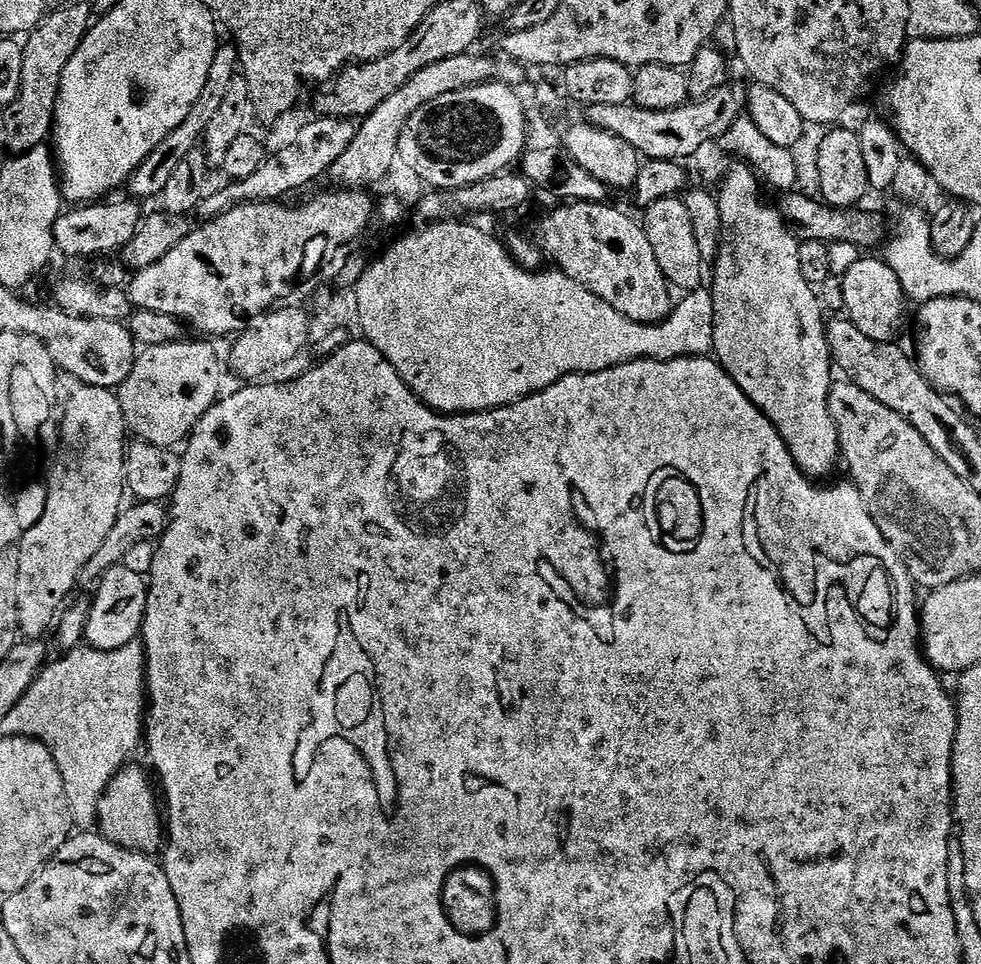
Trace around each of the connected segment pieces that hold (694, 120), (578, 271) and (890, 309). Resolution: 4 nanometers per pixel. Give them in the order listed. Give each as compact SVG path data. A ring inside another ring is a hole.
M717 91L707 99L697 99L679 108L652 112L627 103L620 105L593 104L587 109L587 123L605 129L624 139L645 161L681 162L692 158L703 144L711 145L715 136L723 137L745 111L745 97L736 92Z
M568 202L560 206L564 208L550 213L541 222L539 247L547 259L549 256L556 263L553 265L559 271L565 272L574 282L602 298L602 302L618 310L618 314L622 314L627 320L632 320L635 324L659 324L672 313L674 307L668 280L658 266L658 258L654 258L654 250L650 250L650 242L643 227L609 204Z
M858 258L843 273L844 288L842 298L846 308L847 319L860 330L866 338L879 344L893 343L902 326L906 297L897 274L881 259Z

